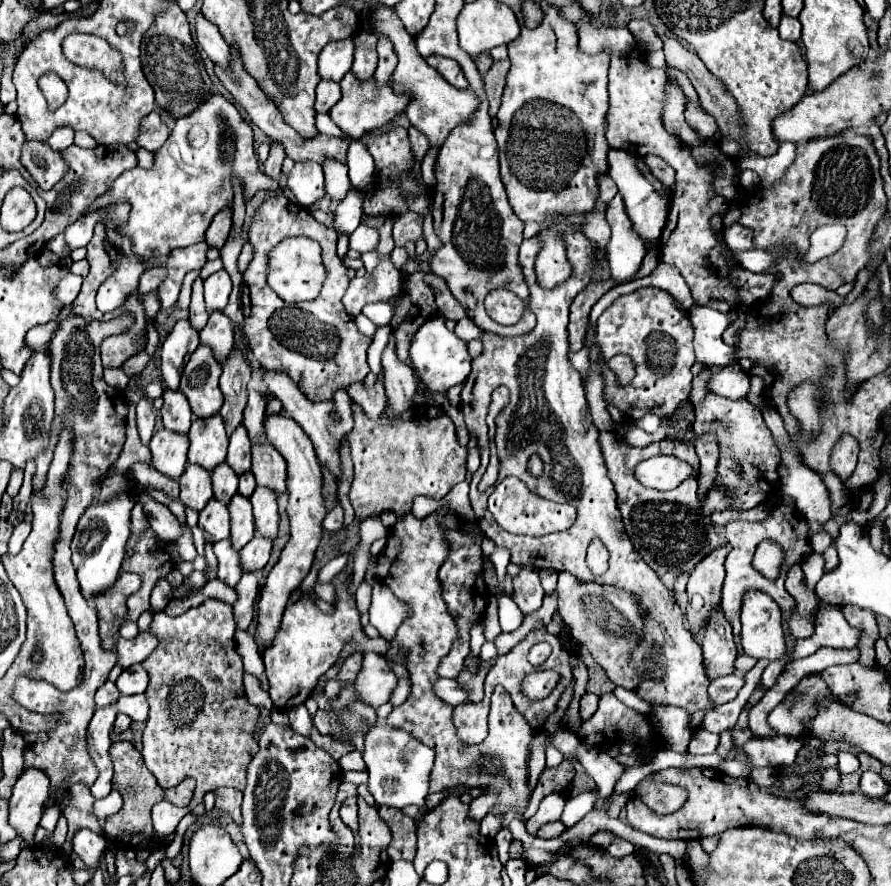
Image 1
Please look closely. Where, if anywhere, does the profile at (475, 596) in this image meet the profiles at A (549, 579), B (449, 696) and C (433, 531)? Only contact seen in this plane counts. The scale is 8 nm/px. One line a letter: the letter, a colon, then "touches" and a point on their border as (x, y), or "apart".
A: apart
B: touches (447, 678)
C: touches (445, 602)

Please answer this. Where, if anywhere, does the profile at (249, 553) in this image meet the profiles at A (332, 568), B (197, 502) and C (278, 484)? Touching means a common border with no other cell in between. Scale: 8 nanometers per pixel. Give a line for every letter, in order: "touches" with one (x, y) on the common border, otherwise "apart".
A: apart
B: apart
C: apart

